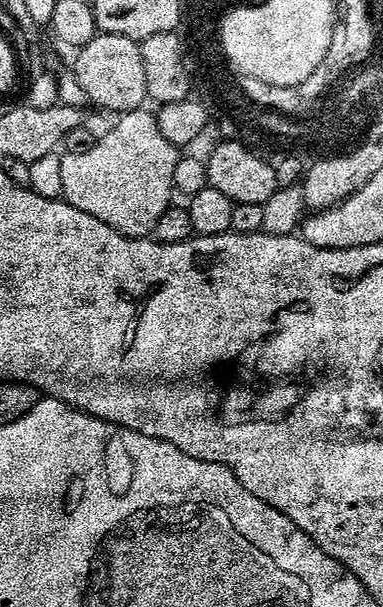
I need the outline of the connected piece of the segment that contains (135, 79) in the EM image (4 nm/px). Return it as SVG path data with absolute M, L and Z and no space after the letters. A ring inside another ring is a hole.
M103 32L95 34L83 48L77 49L72 65L74 77L84 86L93 107L107 108L113 114L130 112L133 108L147 103L146 83L144 82L144 58L140 58L141 43L120 34Z

